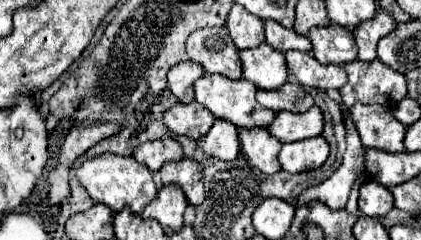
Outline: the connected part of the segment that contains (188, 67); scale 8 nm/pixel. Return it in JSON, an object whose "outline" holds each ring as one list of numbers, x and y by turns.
{"outline":[[194,61,178,63,174,69,168,71,168,89,178,97,180,103,194,101,194,81,204,75,204,69,198,67]]}

